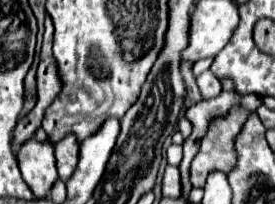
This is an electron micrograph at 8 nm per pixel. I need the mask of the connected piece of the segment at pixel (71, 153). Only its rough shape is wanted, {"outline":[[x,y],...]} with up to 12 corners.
{"outline":[[67,134],[55,144],[59,178],[67,180],[79,160],[79,142]]}

